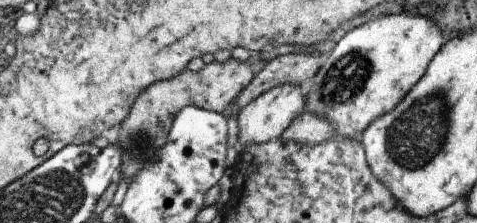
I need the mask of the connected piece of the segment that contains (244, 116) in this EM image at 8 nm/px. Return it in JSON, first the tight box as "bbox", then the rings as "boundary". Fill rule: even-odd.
{"bbox":[235,84,306,153],"boundary":[[[284,84],[269,89],[245,105],[237,117],[239,134],[235,148],[238,153],[250,144],[265,144],[280,137],[292,120],[306,109],[305,101],[300,86]]]}

